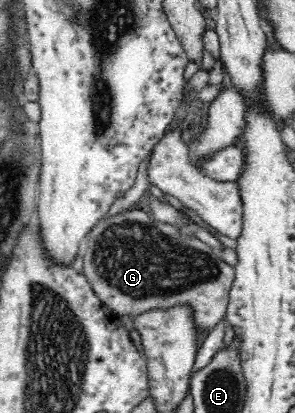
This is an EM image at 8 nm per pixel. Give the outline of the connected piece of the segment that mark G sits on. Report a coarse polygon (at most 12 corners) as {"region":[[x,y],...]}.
{"region":[[140,206],[89,231],[84,272],[118,315],[182,306],[206,337],[234,268]]}

